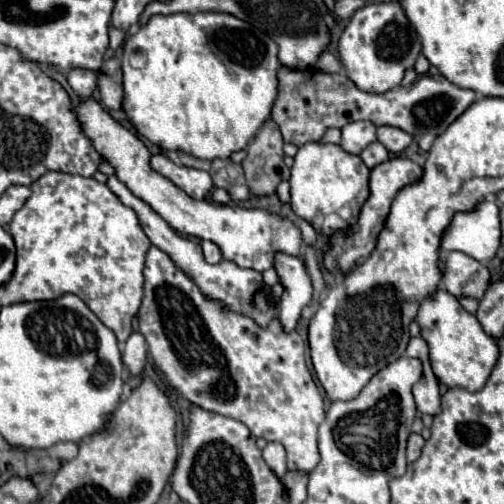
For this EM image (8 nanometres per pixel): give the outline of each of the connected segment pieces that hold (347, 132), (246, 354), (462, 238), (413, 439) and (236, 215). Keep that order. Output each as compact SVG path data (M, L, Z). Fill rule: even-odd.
M354 121L348 123L346 127L342 127L342 141L340 147L346 153L358 155L366 145L370 145L372 141L376 141L376 127L372 123L366 121Z
M154 245L146 255L144 279L144 299L138 311L140 333L144 335L152 359L166 375L170 387L206 411L242 421L254 437L282 443L288 457L288 471L310 473L320 459L316 439L318 425L324 419L324 401L306 367L306 349L300 335L296 331L282 331L278 319L270 323L268 329L262 329L252 319L242 319L242 315L226 315L218 303L210 303L210 299L194 287L194 281L174 267L174 261Z
M482 201L470 211L456 213L442 235L440 249L462 251L476 261L490 261L500 247L500 215L494 201Z
M412 433L410 435L410 439L408 439L408 461L412 463L412 461L416 461L418 457L420 457L420 453L422 453L422 447L424 447L424 439L422 439L422 435L416 435L416 433Z
M84 99L76 107L76 115L82 123L84 133L92 139L98 153L116 169L116 177L142 201L146 201L160 217L174 227L174 231L182 235L192 235L198 239L214 241L224 259L238 263L238 267L254 267L256 271L270 269L274 265L276 253L300 255L302 233L286 217L274 215L264 209L244 209L238 205L216 205L210 201L196 201L188 197L180 187L176 187L170 179L156 173L150 167L150 153L146 145L128 129L118 125L94 99Z

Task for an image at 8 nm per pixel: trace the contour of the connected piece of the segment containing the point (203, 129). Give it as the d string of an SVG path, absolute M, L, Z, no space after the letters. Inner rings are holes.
M221 12L152 15L150 21L130 35L122 47L122 109L136 131L162 151L184 151L210 161L228 159L234 151L244 149L270 117L278 95L278 67L278 47L274 47L274 41L250 29L248 23L242 23L242 19L234 19L234 15ZM138 49L144 51L144 63L140 67L132 63L132 53Z

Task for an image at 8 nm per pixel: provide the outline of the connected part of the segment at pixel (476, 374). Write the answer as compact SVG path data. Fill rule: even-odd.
M438 289L434 295L422 299L416 323L420 325L422 339L430 347L430 363L440 383L448 387L464 387L468 391L478 391L484 387L494 363L498 361L498 345L496 339L484 333L478 319L468 313L454 295Z

